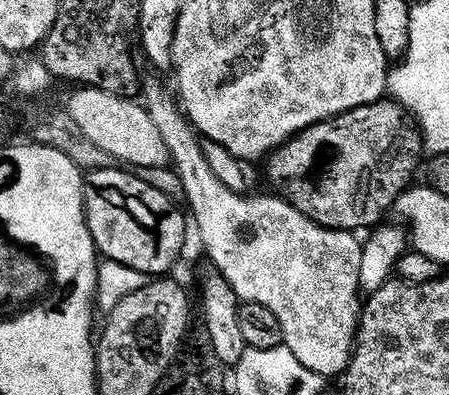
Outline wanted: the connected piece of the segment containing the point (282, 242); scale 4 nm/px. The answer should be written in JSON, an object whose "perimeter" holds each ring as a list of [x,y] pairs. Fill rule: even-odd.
{"perimeter":[[[146,75],[141,77],[140,103],[142,107],[145,108],[148,118],[152,118],[152,123],[156,126],[156,130],[160,130],[160,138],[164,142],[169,159],[172,161],[173,167],[176,169],[178,177],[180,178],[180,182],[184,186],[184,194],[186,195],[184,204],[188,212],[188,207],[190,207],[191,213],[189,212],[189,215],[192,217],[192,220],[192,215],[194,215],[194,220],[198,223],[198,236],[202,239],[202,248],[206,251],[207,258],[210,259],[207,261],[209,261],[213,268],[220,270],[220,274],[226,279],[228,286],[232,286],[232,290],[238,295],[239,301],[247,304],[263,304],[264,306],[268,306],[268,310],[272,310],[272,314],[276,314],[276,318],[280,322],[280,330],[282,331],[282,344],[286,345],[288,350],[290,350],[308,370],[312,370],[325,378],[331,378],[331,376],[334,376],[334,378],[341,377],[348,366],[350,357],[354,355],[354,335],[358,333],[358,314],[360,311],[358,271],[360,270],[362,252],[362,244],[359,238],[357,240],[357,238],[354,237],[357,235],[355,235],[353,231],[325,228],[316,222],[312,222],[303,212],[293,208],[288,201],[283,200],[282,197],[277,194],[269,194],[270,196],[254,196],[254,194],[242,195],[228,190],[228,187],[224,186],[219,178],[216,178],[216,176],[212,174],[208,162],[205,161],[204,154],[201,153],[199,133],[196,131],[194,125],[187,120],[186,113],[180,107],[179,101],[175,99],[172,94],[171,96],[172,97],[170,97],[165,86],[162,85],[156,77]]]}

